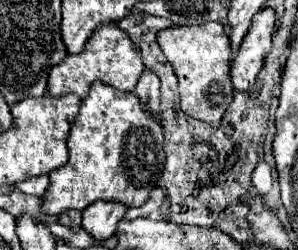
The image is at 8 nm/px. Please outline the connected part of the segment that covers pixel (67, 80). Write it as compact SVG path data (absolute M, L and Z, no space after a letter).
M102 23L94 29L90 39L86 41L82 53L66 55L58 65L54 65L50 69L48 93L56 95L56 97L66 95L66 93L74 93L84 99L88 95L90 85L96 79L100 79L106 85L112 85L120 91L134 91L142 69L144 69L144 63L140 57L140 49L138 49L138 45L132 43L128 33L122 31L118 27L118 23Z

